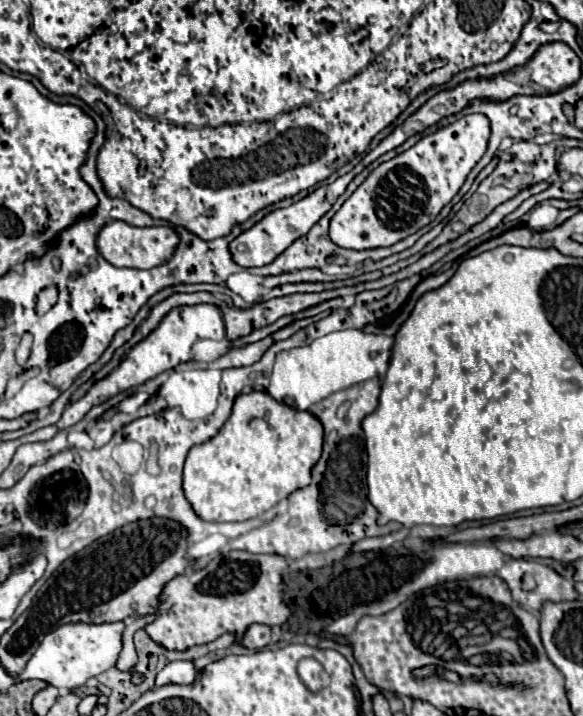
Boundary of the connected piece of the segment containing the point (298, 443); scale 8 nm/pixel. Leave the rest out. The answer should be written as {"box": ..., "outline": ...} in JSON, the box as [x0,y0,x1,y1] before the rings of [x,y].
{"box":[184,392,322,522],"outline":[[[268,392],[240,394],[220,432],[208,442],[194,446],[184,464],[184,494],[192,510],[206,522],[242,522],[256,518],[288,498],[294,490],[310,484],[310,470],[322,454],[322,424],[308,412],[298,412],[276,402]]]}

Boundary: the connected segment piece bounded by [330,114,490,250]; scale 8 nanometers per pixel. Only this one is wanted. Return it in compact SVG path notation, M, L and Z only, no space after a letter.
M470 114L422 138L400 156L380 164L330 220L332 242L350 250L384 248L434 222L440 210L458 194L470 170L484 156L488 136L488 118Z

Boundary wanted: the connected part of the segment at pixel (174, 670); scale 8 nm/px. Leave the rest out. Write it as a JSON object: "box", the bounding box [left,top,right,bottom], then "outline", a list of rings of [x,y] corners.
{"box":[156,662,196,688],"outline":[[[172,662],[156,676],[156,688],[168,686],[168,684],[192,684],[196,678],[196,670],[192,662]]]}

